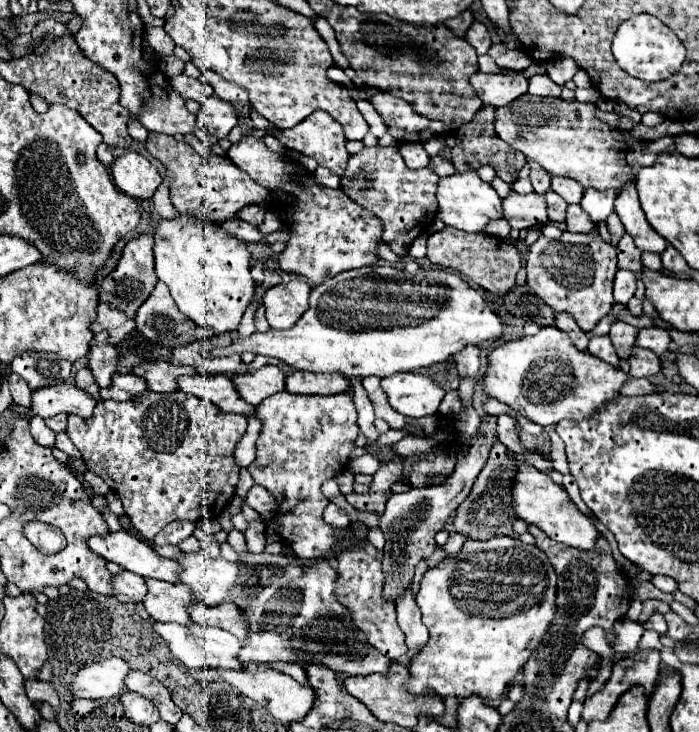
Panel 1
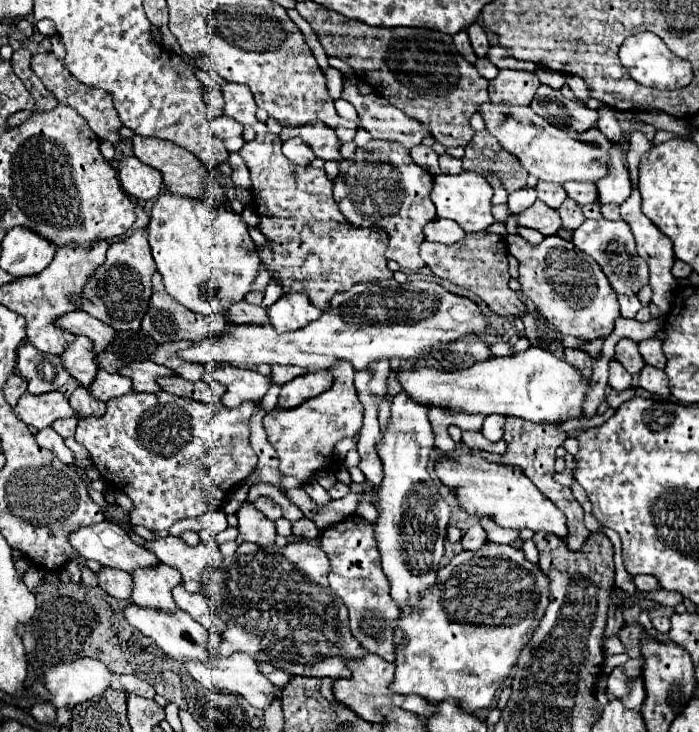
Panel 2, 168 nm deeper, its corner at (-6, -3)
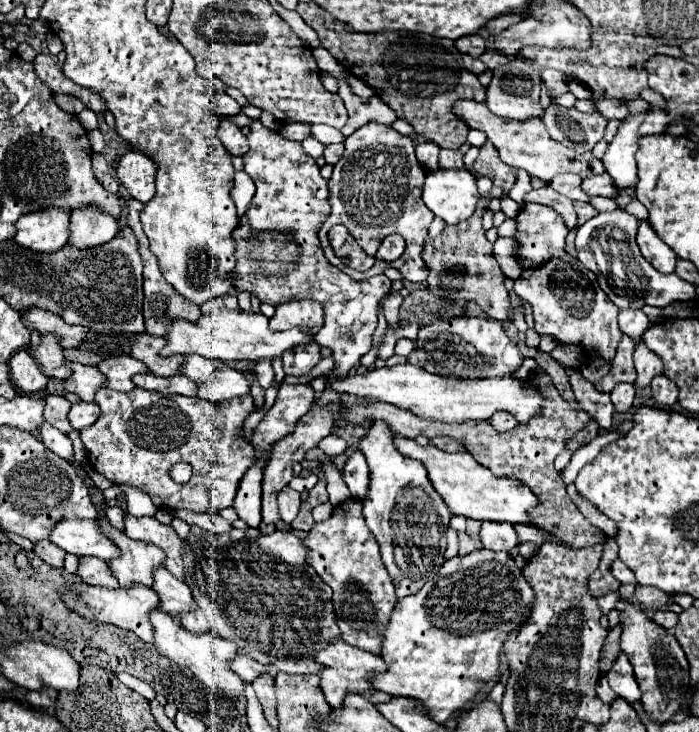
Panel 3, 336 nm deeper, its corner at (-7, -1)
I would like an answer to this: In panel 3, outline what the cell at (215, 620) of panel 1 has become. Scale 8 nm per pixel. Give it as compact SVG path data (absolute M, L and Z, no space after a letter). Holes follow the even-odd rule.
M165 568L153 570L153 586L151 588L159 596L159 608L173 616L197 608L197 606L193 606L191 590L181 580L173 578L173 574L169 574Z

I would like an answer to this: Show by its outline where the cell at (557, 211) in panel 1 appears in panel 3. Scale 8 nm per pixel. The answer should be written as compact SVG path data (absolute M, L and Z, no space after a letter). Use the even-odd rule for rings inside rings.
M573 202L573 204L575 204L577 218L579 218L579 226L585 224L587 220L591 220L593 216L597 216L597 210L589 202Z

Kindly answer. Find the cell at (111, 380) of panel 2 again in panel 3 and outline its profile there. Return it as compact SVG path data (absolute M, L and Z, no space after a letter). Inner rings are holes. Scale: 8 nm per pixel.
M67 362L67 366L71 370L71 376L63 380L63 388L77 394L85 402L93 402L93 396L105 382L105 376L95 366L85 366L77 362Z

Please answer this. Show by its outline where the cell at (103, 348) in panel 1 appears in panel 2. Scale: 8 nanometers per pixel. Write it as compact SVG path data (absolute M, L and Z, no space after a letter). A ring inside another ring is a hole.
M78 336L62 354L62 360L68 372L84 386L90 386L100 370L96 354L92 352L92 340L88 340L88 336Z

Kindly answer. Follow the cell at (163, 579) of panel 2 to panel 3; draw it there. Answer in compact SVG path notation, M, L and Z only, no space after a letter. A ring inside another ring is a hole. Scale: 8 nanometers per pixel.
M99 518L99 524L103 526L101 534L105 534L107 538L113 538L113 542L117 542L117 548L121 550L119 558L113 558L113 562L107 562L109 570L119 580L119 584L133 586L137 582L137 584L151 586L153 584L151 574L155 568L163 566L165 554L149 542L145 544L145 542L131 540L121 530L113 528L107 522L107 518Z

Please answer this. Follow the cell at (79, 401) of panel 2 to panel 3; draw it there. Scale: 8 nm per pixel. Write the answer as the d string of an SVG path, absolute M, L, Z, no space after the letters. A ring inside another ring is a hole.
M79 402L79 404L73 404L69 410L69 422L75 430L89 428L97 418L99 418L99 406L93 402L91 404Z

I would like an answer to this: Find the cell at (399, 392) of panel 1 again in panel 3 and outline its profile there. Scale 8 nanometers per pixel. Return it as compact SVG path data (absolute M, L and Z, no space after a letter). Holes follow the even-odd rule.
M375 422L361 440L361 452L369 466L369 492L363 500L363 516L381 548L381 560L393 580L397 598L417 592L445 562L447 528L451 512L435 492L421 462L397 452L393 432L385 422Z

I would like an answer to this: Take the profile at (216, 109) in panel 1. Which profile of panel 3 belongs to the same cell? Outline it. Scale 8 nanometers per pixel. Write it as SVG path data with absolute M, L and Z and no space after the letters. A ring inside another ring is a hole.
M221 120L219 130L217 130L217 136L219 136L221 144L225 146L225 150L227 150L229 154L233 154L233 156L243 156L243 154L247 154L247 150L249 150L247 138L245 138L243 132L239 130L239 126L235 126L233 122Z

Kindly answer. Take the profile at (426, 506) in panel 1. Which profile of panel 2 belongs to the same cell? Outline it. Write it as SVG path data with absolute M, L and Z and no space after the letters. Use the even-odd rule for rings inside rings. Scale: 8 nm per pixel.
M500 414L488 416L488 418L484 420L482 434L484 434L488 440L502 440L502 434L504 434L504 416L500 416Z

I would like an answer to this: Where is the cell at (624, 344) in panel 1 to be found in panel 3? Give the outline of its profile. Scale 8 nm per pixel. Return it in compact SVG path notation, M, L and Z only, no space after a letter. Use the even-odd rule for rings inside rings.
M623 336L617 354L613 358L611 372L593 384L599 392L611 392L621 382L635 382L637 374L633 368L633 350L635 350L633 340L629 340L629 336Z

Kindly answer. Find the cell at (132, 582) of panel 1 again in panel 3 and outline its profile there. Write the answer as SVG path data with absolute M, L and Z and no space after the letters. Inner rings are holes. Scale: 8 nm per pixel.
M79 558L77 576L83 582L95 584L95 586L105 586L105 588L117 588L119 586L117 578L113 578L105 560L99 560L99 558Z

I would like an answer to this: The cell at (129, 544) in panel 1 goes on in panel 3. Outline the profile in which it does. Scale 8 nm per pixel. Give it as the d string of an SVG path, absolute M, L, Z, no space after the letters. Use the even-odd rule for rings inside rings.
M65 520L53 526L49 540L75 556L95 556L101 560L117 558L117 546L99 532L95 520Z

